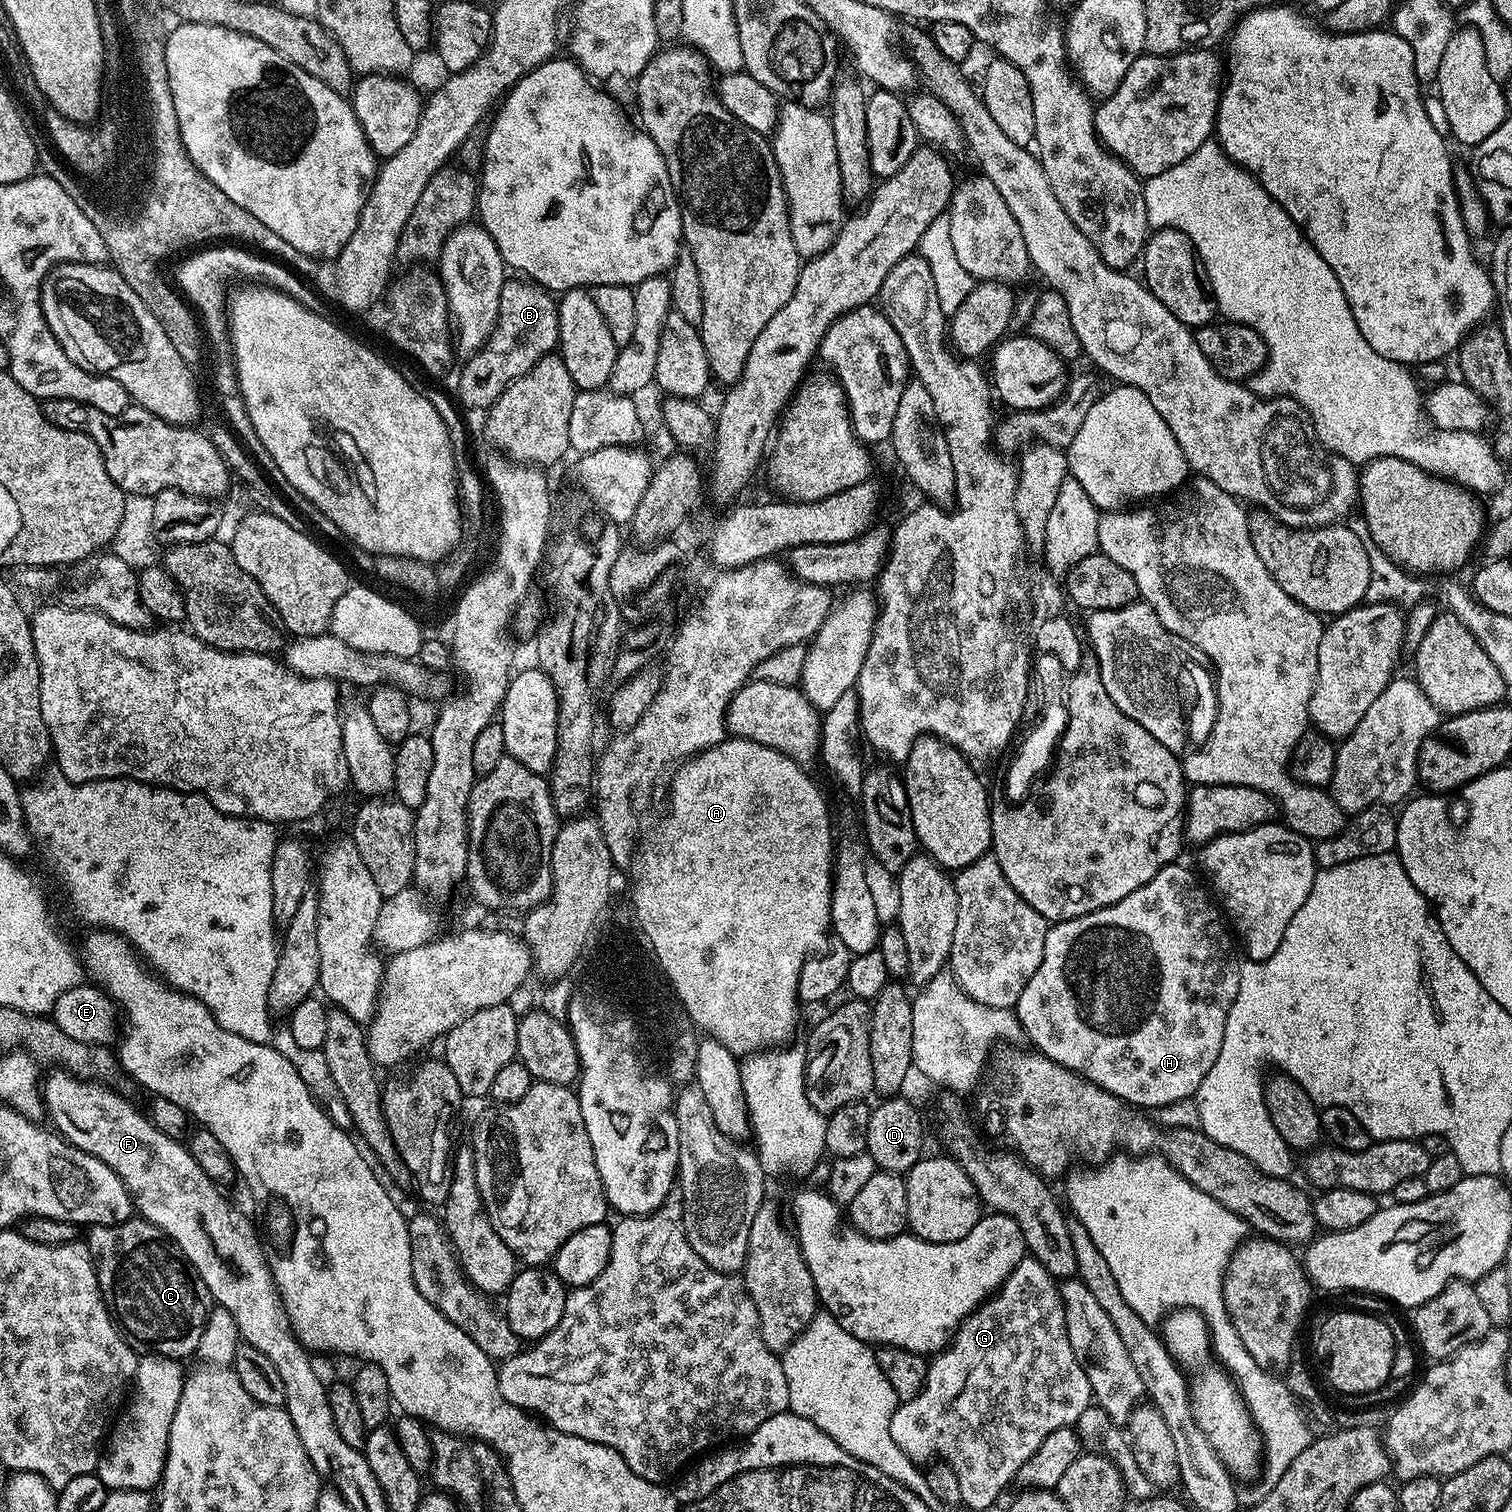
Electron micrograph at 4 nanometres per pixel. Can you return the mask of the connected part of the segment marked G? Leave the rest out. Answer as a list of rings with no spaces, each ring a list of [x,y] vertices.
[[[1031,1258],[1020,1261],[1018,1267],[1007,1276],[1004,1283],[996,1289],[994,1295],[985,1300],[975,1312],[971,1312],[961,1322],[952,1339],[927,1363],[928,1373],[924,1379],[924,1387],[920,1389],[919,1394],[914,1398],[897,1403],[894,1414],[890,1418],[890,1438],[894,1438],[894,1442],[898,1442],[901,1450],[914,1462],[928,1462],[933,1457],[945,1461],[960,1476],[963,1503],[969,1504],[970,1507],[977,1508],[977,1510],[995,1505],[1000,1500],[998,1498],[1003,1494],[1004,1487],[1011,1480],[1015,1481],[1019,1477],[1020,1467],[1036,1453],[1038,1446],[1042,1446],[1044,1439],[1050,1434],[1054,1434],[1054,1430],[1075,1425],[1082,1410],[1085,1410],[1094,1400],[1091,1384],[1085,1372],[1085,1365],[1071,1349],[1070,1340],[1067,1337],[1066,1318],[1057,1281],[1045,1270],[1042,1262]]]

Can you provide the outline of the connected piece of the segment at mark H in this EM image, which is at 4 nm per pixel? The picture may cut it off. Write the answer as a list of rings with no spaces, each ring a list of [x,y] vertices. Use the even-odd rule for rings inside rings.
[[[1173,862],[1162,870],[1158,870],[1158,874],[1154,874],[1154,878],[1146,882],[1146,886],[1122,898],[1122,902],[1099,908],[1090,914],[1082,914],[1078,918],[1053,923],[1046,934],[1042,962],[1038,970],[1034,970],[1030,982],[1026,982],[1014,1009],[1023,1028],[1023,1035],[1027,1039],[1032,1039],[1031,1047],[1046,1058],[1066,1066],[1071,1072],[1077,1072],[1091,1084],[1096,1084],[1111,1096],[1117,1096],[1125,1104],[1135,1106],[1137,1109],[1159,1110],[1174,1103],[1191,1101],[1196,1095],[1202,1078],[1206,1078],[1206,1070],[1214,1066],[1214,1058],[1218,1058],[1218,1050],[1222,1050],[1222,1034],[1226,1030],[1228,1011],[1238,994],[1241,965],[1241,961],[1236,960],[1235,950],[1232,949],[1233,933],[1217,901],[1210,895],[1209,889],[1203,883],[1201,884],[1196,881],[1196,876],[1190,869],[1183,868],[1180,862]]]

